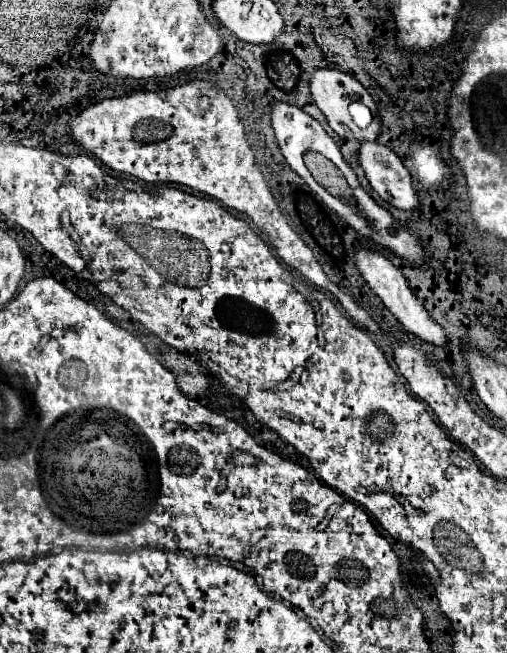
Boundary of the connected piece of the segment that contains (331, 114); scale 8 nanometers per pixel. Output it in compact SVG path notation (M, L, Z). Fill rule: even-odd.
M319 69L319 71L311 77L311 93L313 93L313 101L317 103L317 107L319 107L319 109L323 111L323 115L327 117L329 127L331 127L337 135L341 135L341 137L345 137L345 139L357 139L357 141L377 141L377 137L381 135L381 119L379 119L377 103L375 103L373 97L367 93L367 89L365 89L357 79L353 79L351 75L345 75L345 73L341 73L341 71L333 71L333 69ZM351 101L361 101L361 103L365 103L365 105L371 107L371 111L373 111L373 115L375 115L371 127L359 129L359 127L353 123L353 119L351 119L351 115L349 115L349 111L347 111L347 105L349 105Z

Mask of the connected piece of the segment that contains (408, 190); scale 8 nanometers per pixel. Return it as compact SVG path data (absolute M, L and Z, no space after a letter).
M361 143L359 161L371 189L379 193L385 203L407 213L419 213L421 201L413 187L413 179L391 149L379 143Z

